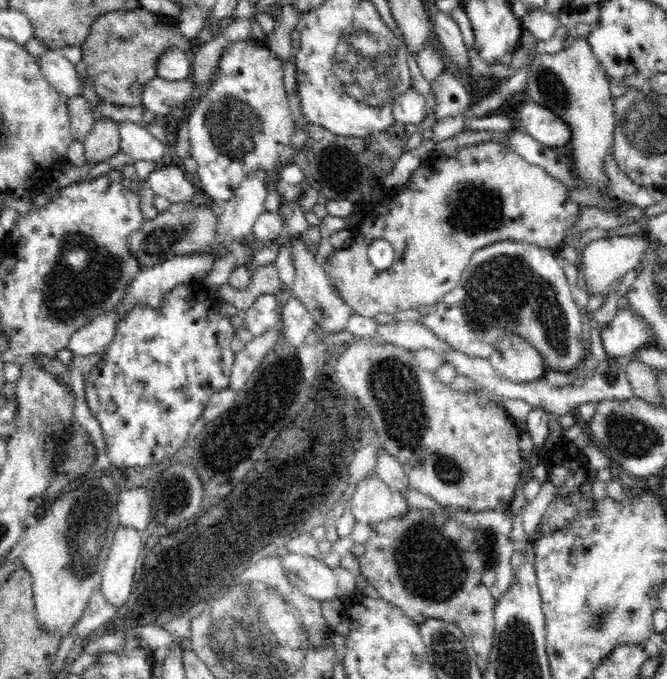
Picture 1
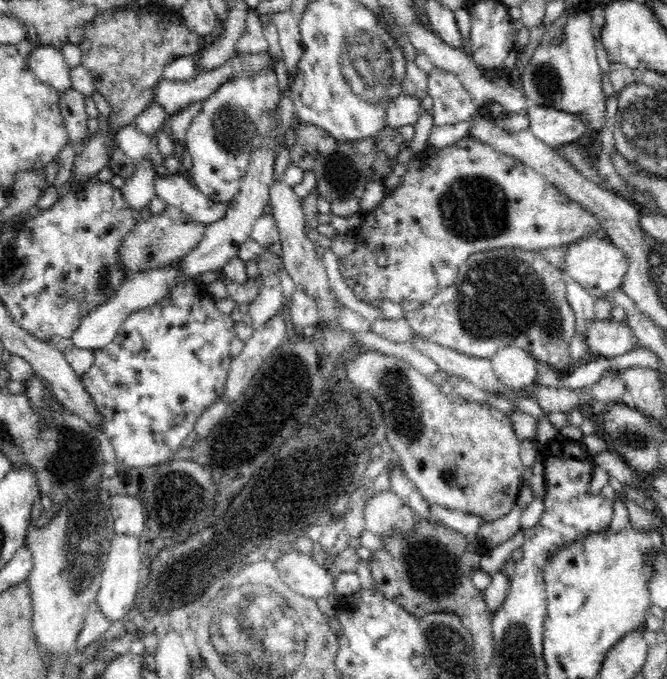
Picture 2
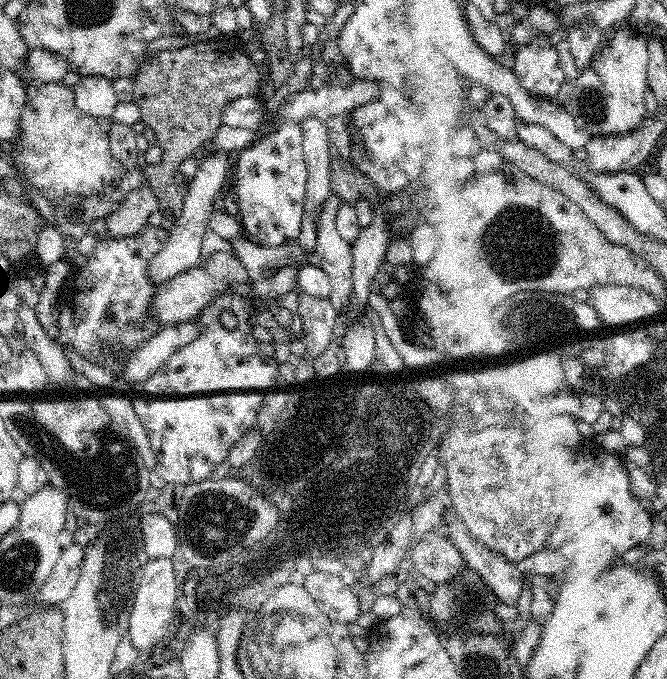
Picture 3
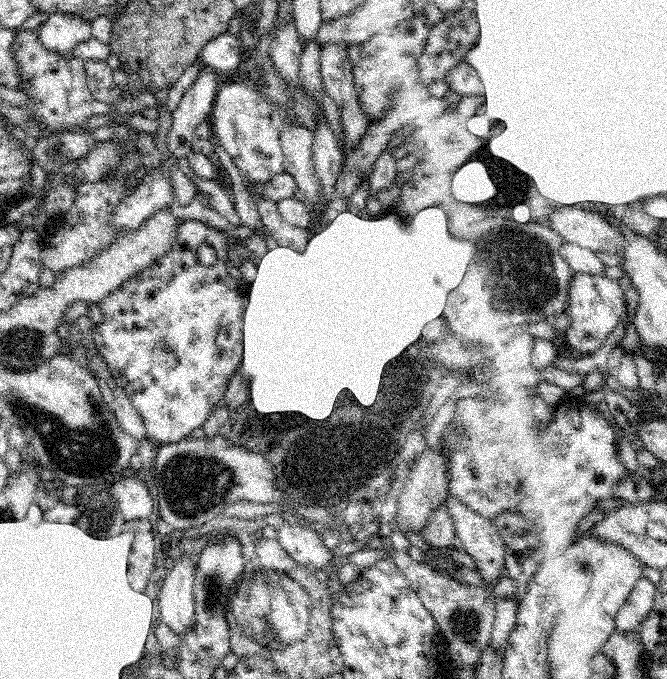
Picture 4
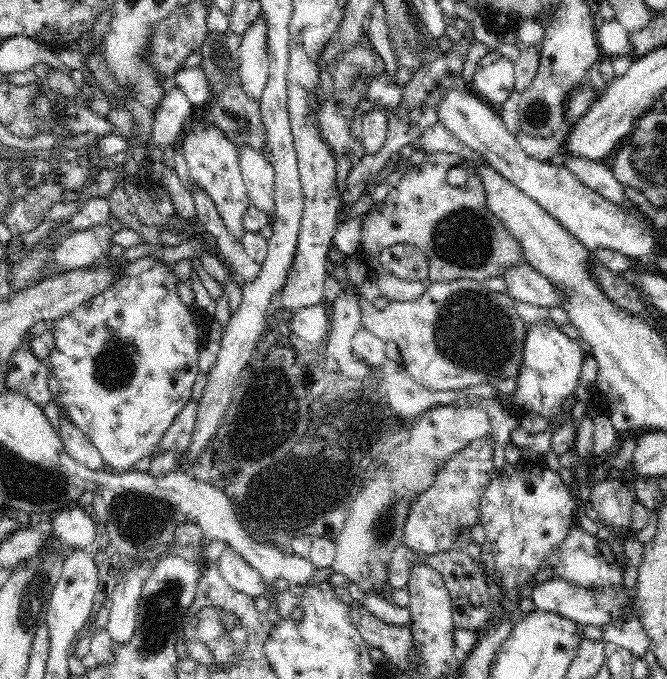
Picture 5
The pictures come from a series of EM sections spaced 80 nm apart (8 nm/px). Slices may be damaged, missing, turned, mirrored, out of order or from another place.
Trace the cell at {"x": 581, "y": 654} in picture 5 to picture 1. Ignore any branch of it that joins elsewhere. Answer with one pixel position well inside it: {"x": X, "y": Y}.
{"x": 622, "y": 667}

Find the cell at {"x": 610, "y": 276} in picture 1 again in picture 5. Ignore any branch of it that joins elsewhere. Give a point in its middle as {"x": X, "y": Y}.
{"x": 524, "y": 283}

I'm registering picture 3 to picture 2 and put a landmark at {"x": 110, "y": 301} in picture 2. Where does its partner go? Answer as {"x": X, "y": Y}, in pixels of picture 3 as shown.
{"x": 158, "y": 340}

